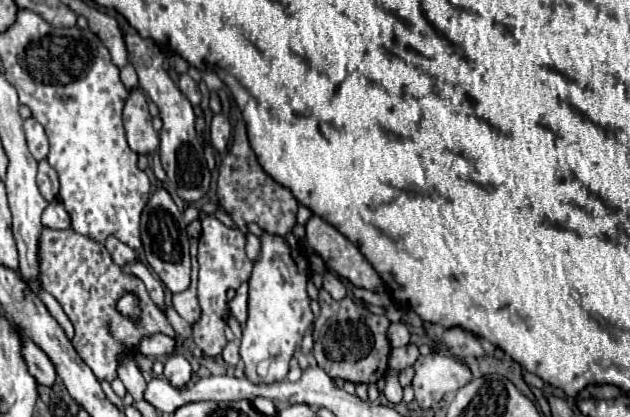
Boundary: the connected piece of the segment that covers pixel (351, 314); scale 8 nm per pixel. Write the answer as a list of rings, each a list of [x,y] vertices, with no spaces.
[[[324,288],[318,290],[318,302],[320,316],[314,320],[314,358],[318,366],[332,378],[342,378],[354,384],[370,384],[384,378],[390,356],[390,340],[386,344],[390,320],[356,306],[348,296],[336,302]]]

